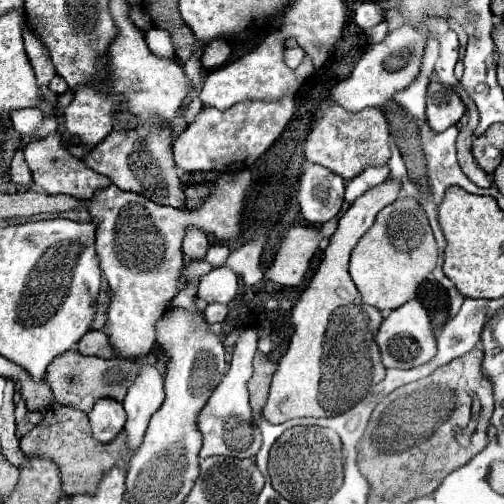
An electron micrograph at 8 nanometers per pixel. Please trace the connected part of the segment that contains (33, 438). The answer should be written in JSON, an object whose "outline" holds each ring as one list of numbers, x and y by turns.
{"outline":[[54,404,50,410,44,412,42,424,34,426,20,438,20,448,26,456,46,456,58,466,62,492,68,498,74,494,94,492,102,476,112,468,124,468,130,456,130,446,126,444,126,430,122,430,112,442,102,444,94,440,86,414,62,404]]}

